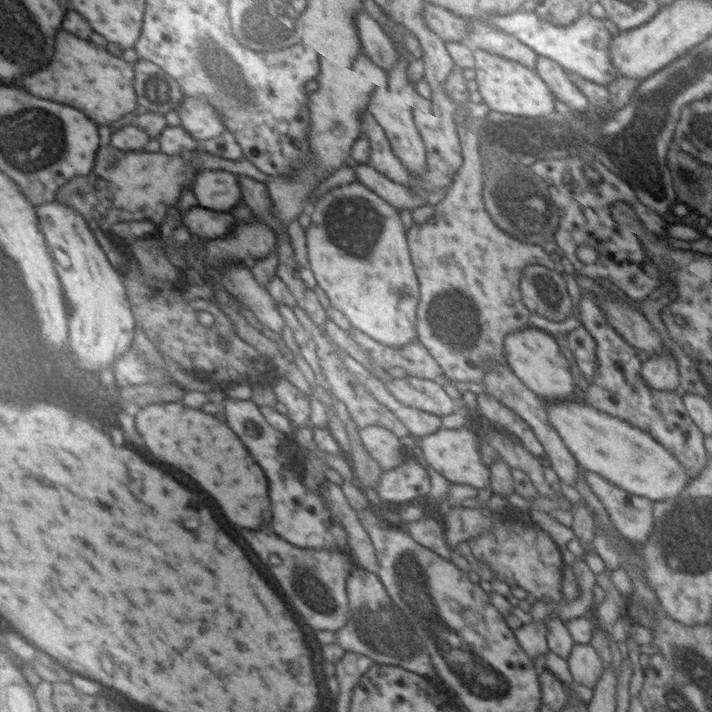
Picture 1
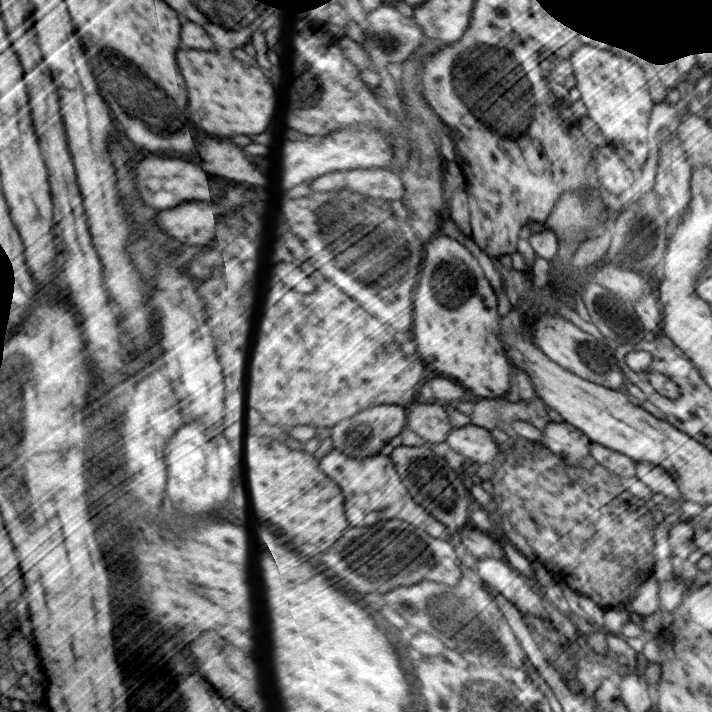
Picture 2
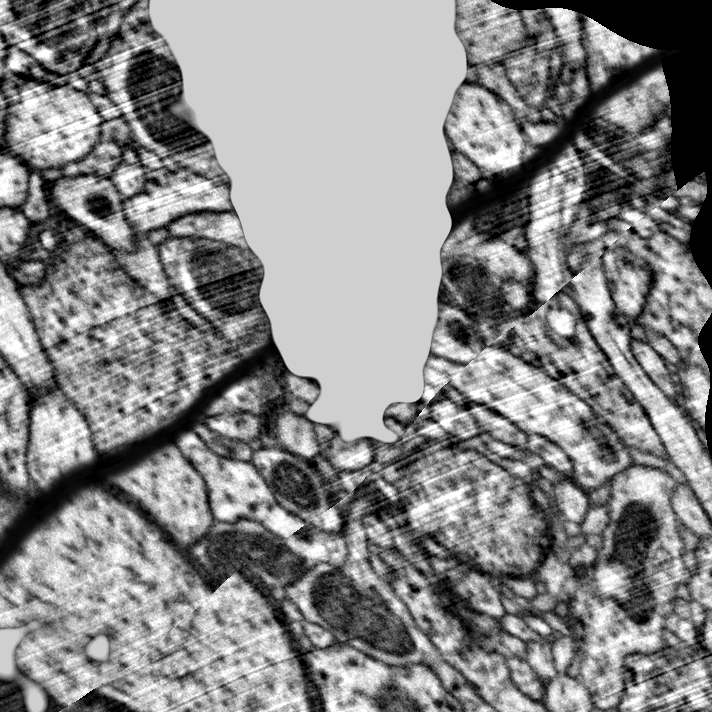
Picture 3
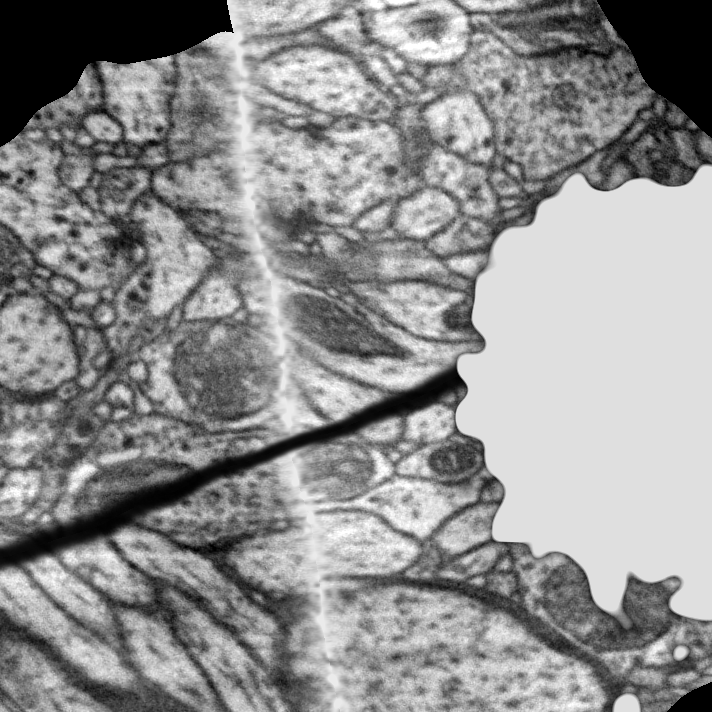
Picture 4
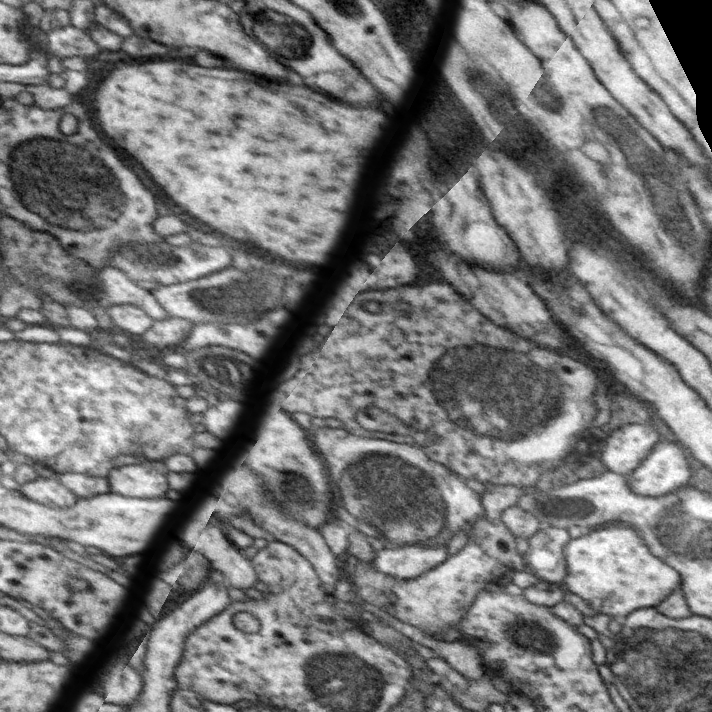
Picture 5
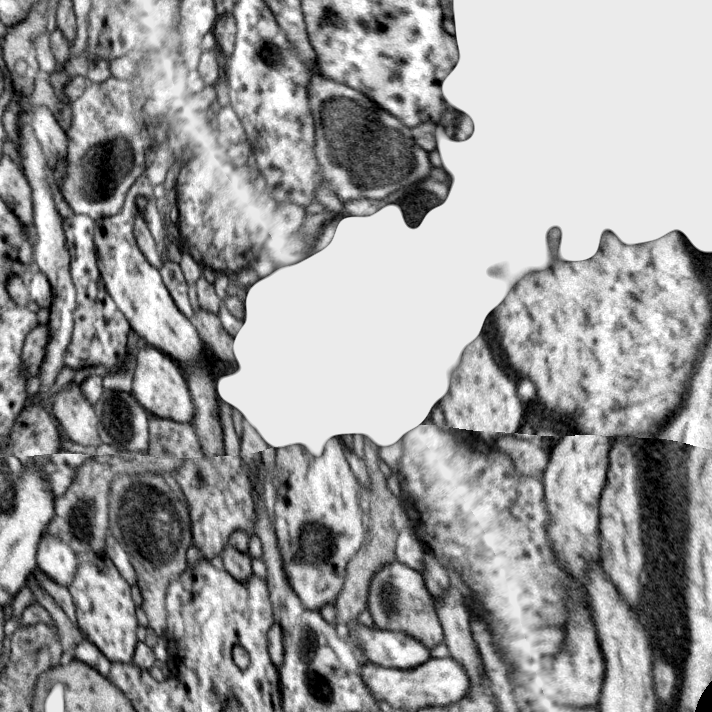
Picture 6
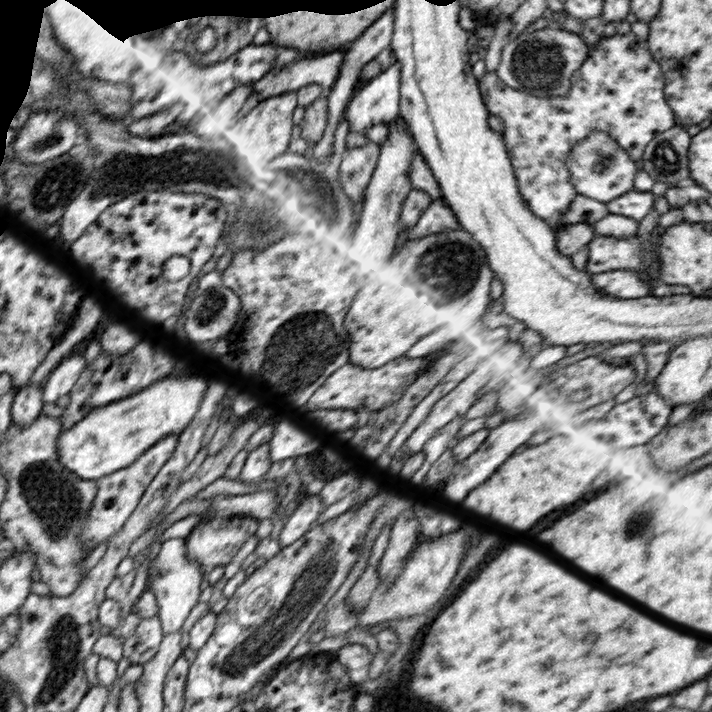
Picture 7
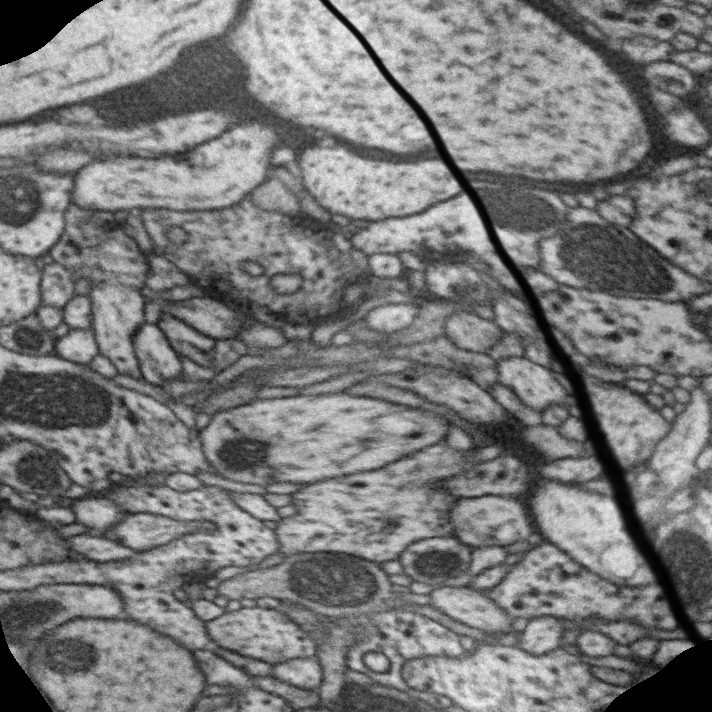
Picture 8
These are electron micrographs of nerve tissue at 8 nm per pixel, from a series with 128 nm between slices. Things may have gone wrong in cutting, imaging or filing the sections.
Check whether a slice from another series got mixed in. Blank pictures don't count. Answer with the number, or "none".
none

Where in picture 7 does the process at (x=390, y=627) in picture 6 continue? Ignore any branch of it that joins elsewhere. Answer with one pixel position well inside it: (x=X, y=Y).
(x=624, y=284)

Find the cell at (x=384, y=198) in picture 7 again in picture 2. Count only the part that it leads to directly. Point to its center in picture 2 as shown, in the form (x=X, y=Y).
(x=445, y=16)

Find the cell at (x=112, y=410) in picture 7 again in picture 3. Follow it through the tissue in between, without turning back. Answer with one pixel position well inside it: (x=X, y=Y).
(x=520, y=393)

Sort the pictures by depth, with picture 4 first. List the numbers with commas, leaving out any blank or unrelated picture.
4, 5, 2, 3, 6, 8, 1, 7

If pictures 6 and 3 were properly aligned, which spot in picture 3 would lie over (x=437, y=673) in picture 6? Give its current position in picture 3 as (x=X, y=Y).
(x=141, y=218)

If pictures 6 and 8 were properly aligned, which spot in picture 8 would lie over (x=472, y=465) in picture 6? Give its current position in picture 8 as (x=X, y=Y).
(x=312, y=240)

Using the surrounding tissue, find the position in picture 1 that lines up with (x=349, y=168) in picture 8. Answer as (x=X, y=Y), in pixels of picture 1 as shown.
(x=178, y=450)

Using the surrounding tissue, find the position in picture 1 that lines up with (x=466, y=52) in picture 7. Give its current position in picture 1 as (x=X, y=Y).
(x=301, y=4)

